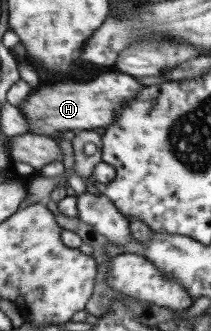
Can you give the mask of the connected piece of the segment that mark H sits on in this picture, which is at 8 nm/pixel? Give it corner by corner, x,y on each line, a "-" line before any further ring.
107,72
87,82
65,82
65,84
51,84
41,86
33,90
21,104
19,112
27,116
27,128
35,135
53,138
55,133
62,131
79,132
81,130
94,130
99,127
107,127
113,122
115,108
119,108
125,98
127,102
133,98
135,90
139,90
141,84
135,82
135,78
125,76
121,72

